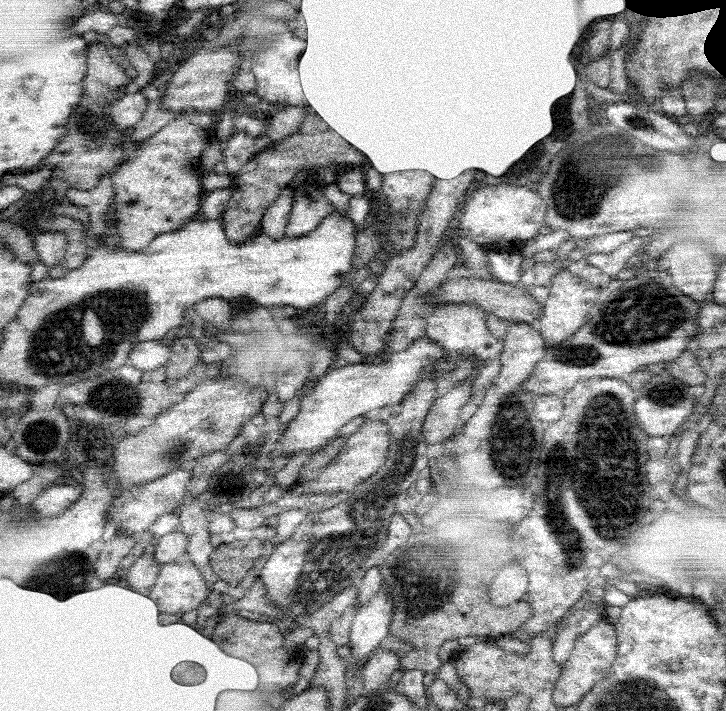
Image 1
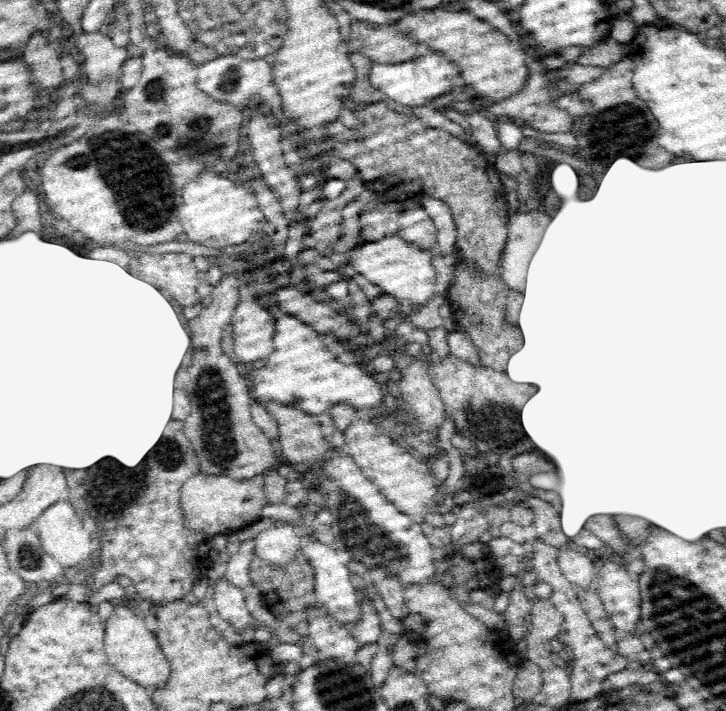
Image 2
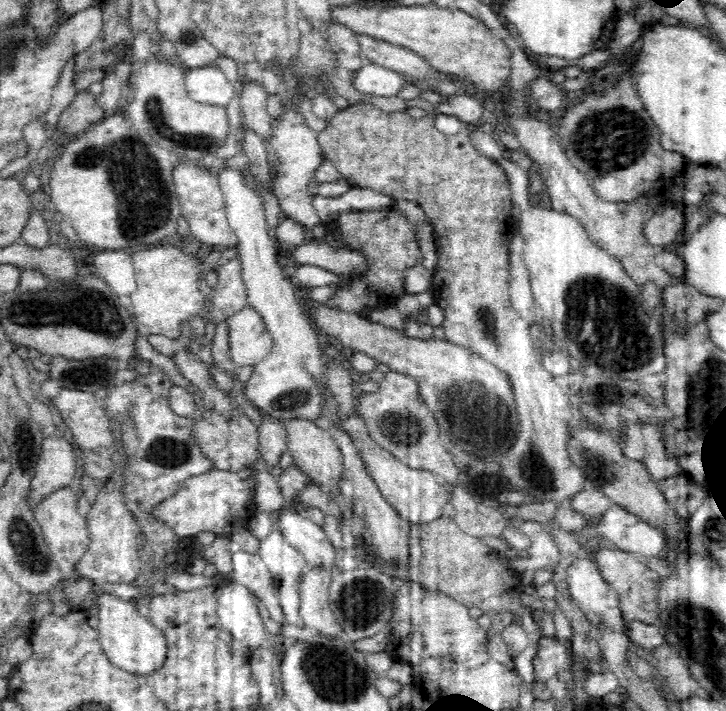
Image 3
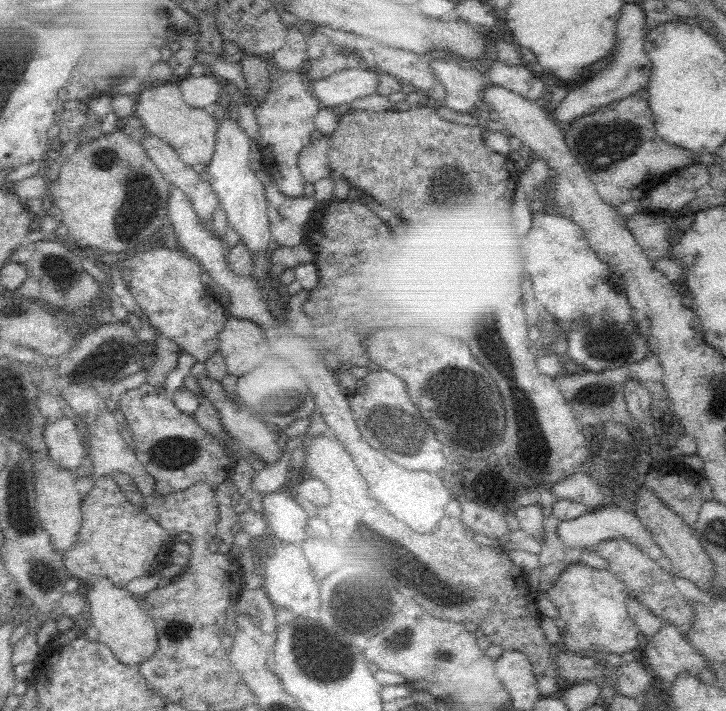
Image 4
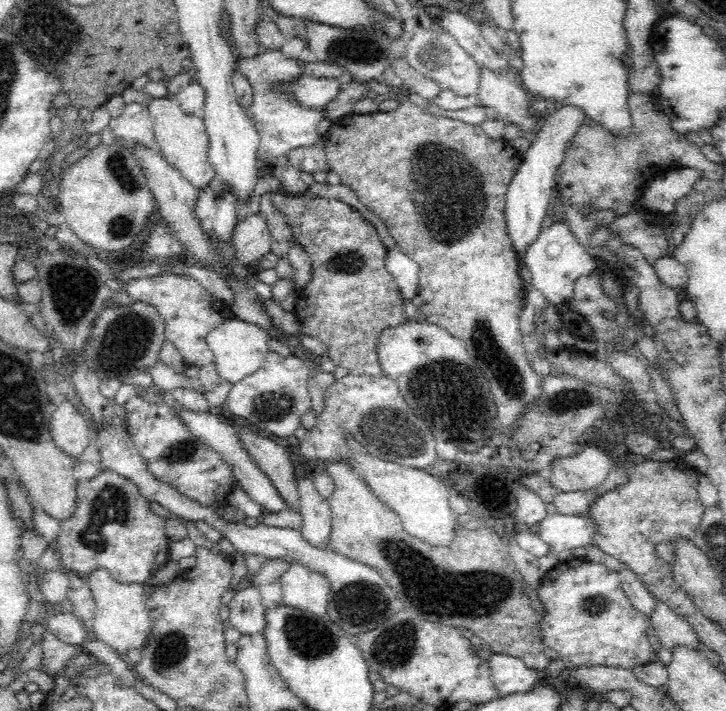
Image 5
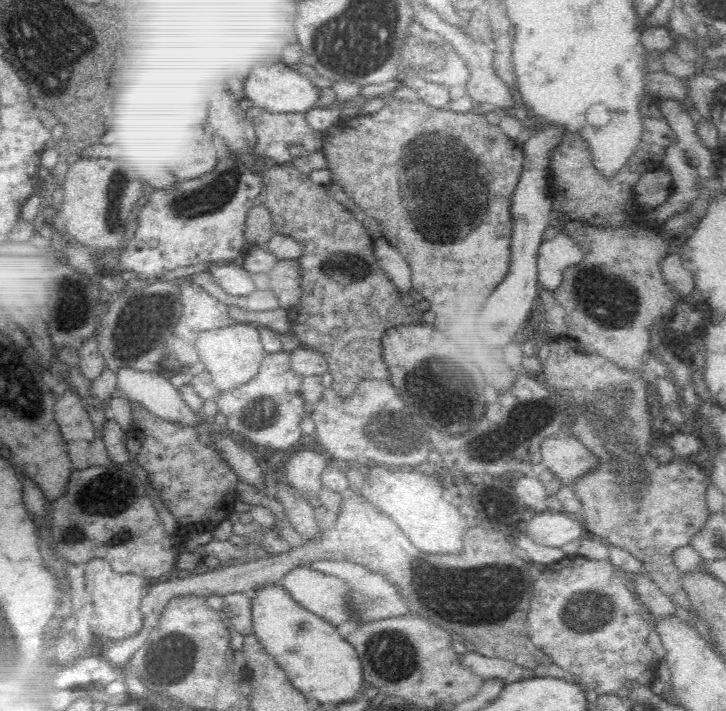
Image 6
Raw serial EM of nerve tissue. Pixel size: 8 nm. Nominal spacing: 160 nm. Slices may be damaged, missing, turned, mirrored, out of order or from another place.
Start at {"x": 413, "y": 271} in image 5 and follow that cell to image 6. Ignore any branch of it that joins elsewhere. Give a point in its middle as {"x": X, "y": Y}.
{"x": 395, "y": 265}

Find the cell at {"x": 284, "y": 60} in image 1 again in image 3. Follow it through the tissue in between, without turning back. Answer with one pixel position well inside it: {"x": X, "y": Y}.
{"x": 373, "y": 80}

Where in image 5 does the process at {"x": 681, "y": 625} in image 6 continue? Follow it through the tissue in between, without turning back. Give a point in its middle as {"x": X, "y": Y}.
{"x": 706, "y": 693}

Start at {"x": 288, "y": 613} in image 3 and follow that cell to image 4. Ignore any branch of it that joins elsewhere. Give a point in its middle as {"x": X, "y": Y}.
{"x": 288, "y": 579}

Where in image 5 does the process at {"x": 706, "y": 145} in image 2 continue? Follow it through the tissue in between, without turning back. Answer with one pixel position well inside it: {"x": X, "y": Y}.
{"x": 697, "y": 83}

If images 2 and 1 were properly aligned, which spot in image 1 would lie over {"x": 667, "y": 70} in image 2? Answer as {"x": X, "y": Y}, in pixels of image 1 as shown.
{"x": 58, "y": 70}

